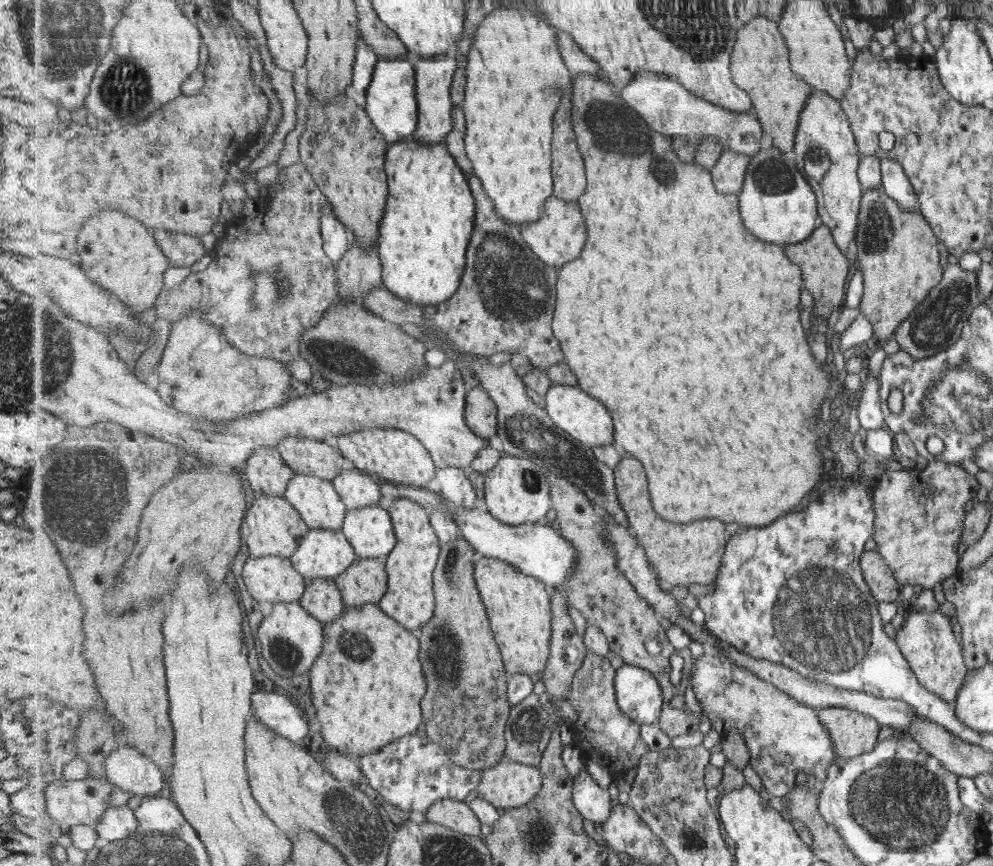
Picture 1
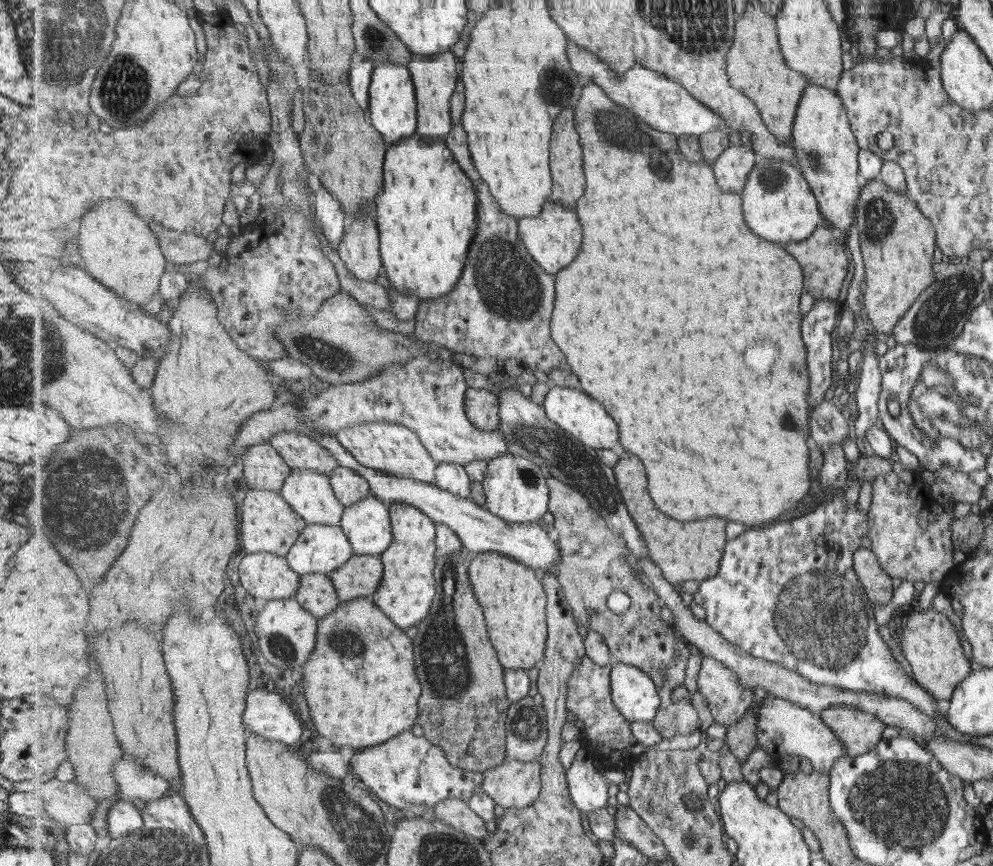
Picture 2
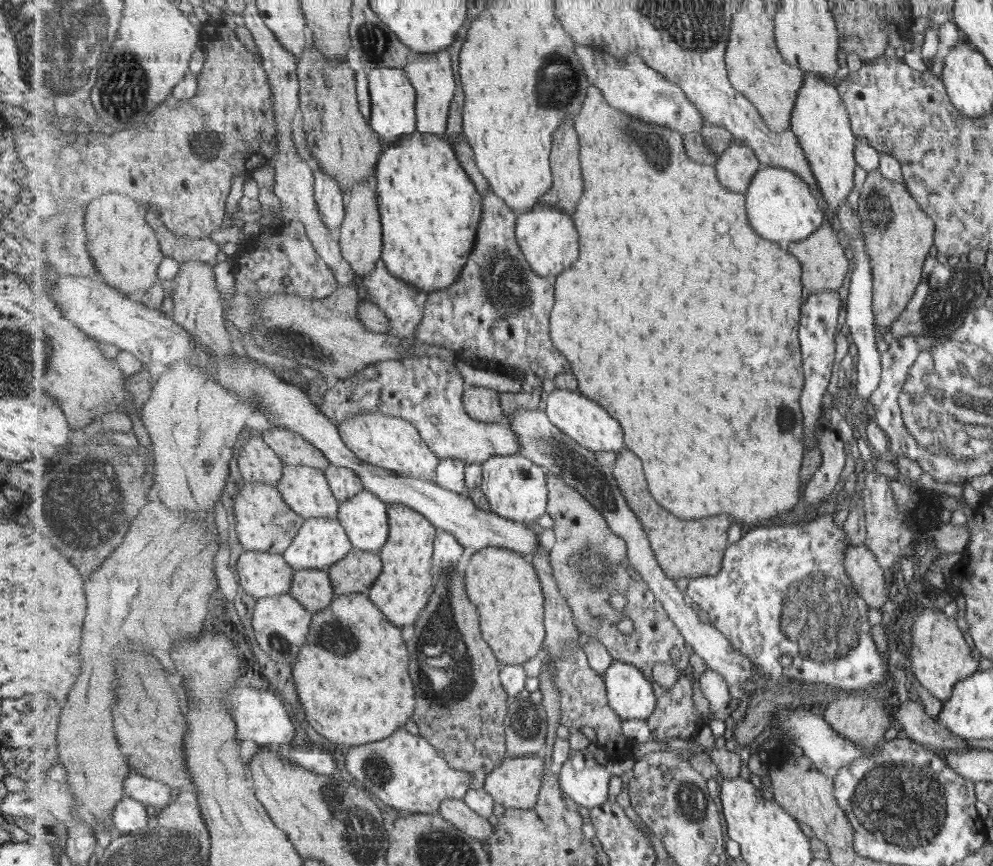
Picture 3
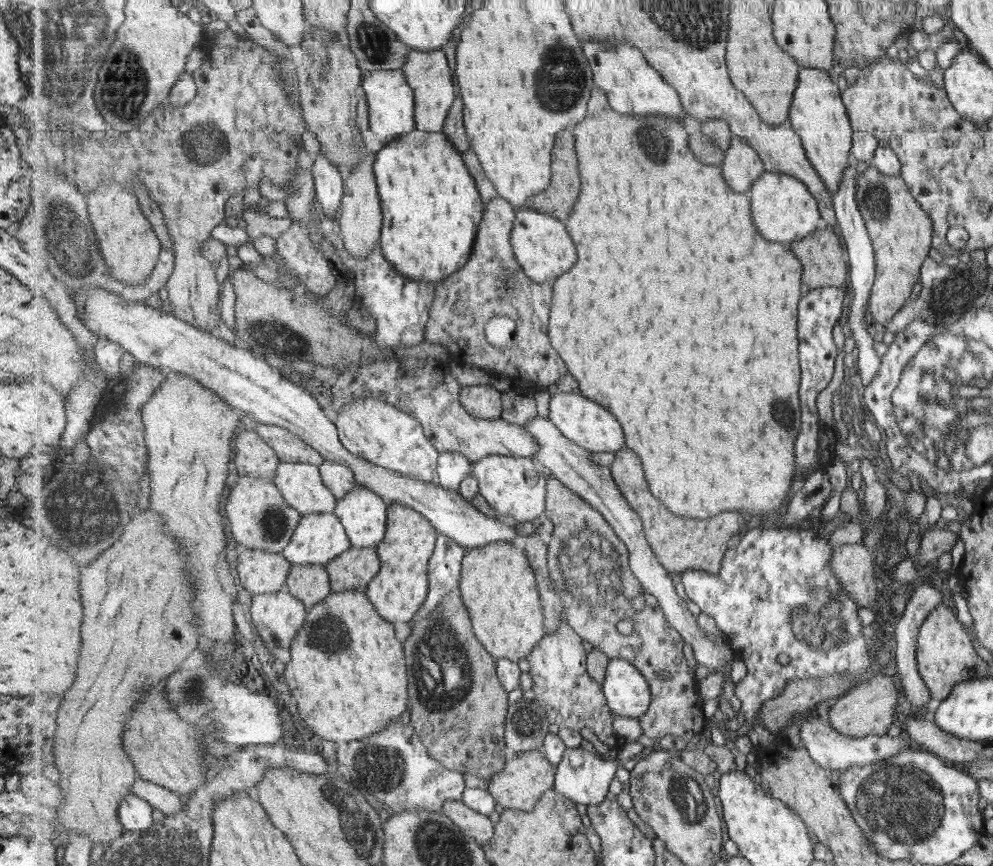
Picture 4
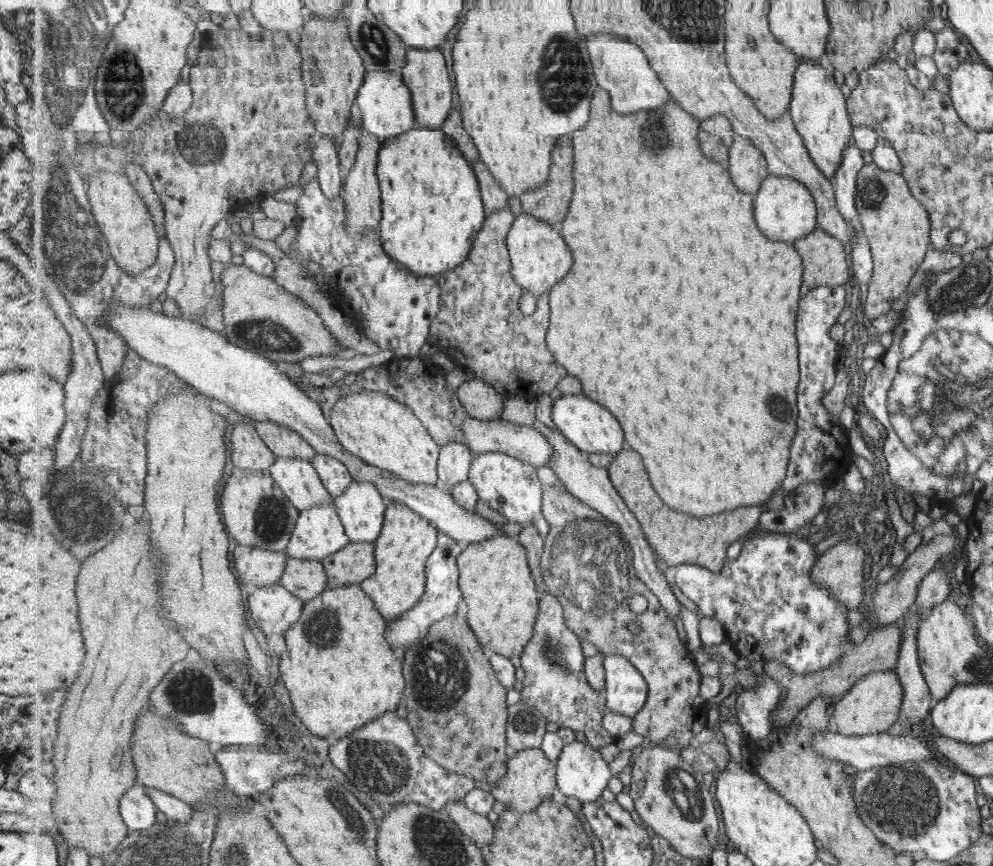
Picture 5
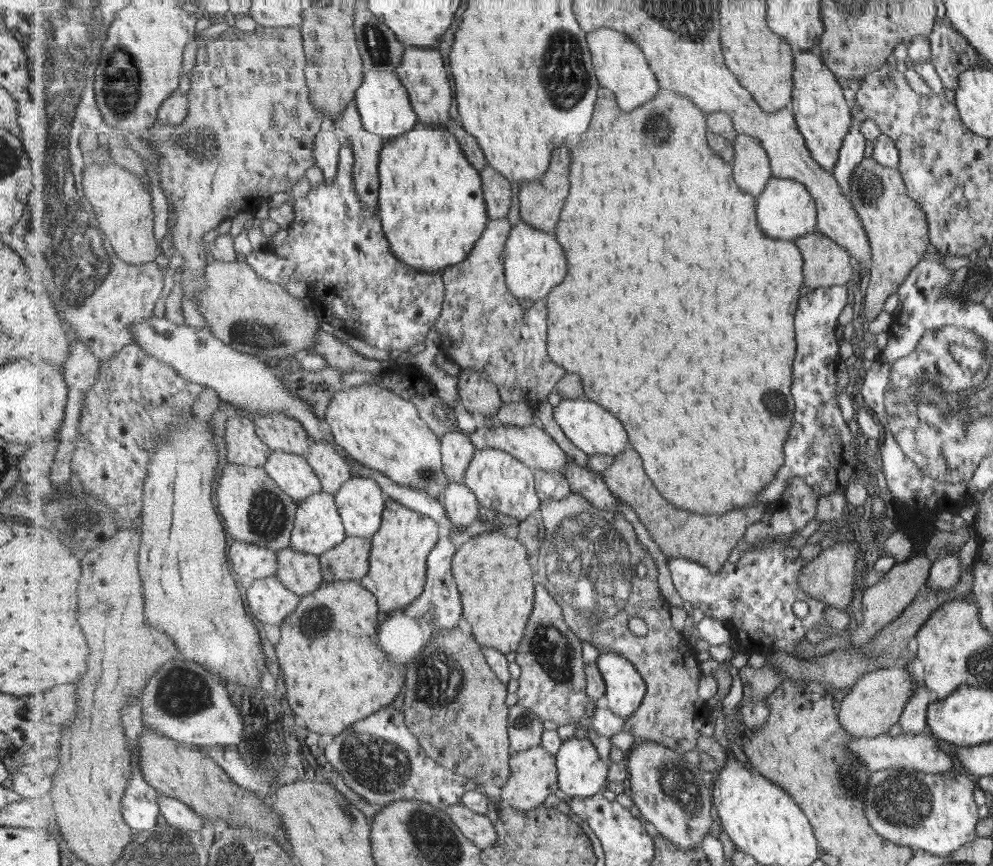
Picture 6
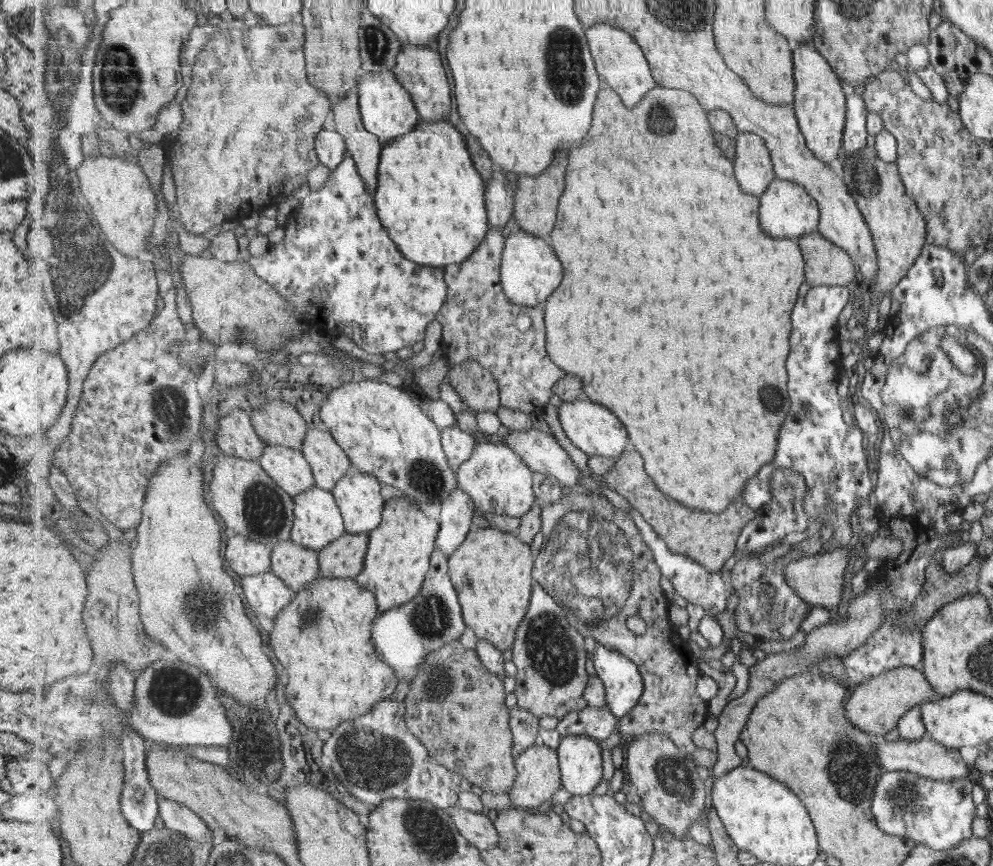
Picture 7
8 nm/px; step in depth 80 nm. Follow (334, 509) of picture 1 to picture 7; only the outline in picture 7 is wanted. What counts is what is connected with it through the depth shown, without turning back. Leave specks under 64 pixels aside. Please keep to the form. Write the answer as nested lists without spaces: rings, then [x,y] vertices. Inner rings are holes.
[[[267,444],[259,461],[273,481],[291,497],[297,497],[309,488],[317,487],[312,465],[302,449]]]

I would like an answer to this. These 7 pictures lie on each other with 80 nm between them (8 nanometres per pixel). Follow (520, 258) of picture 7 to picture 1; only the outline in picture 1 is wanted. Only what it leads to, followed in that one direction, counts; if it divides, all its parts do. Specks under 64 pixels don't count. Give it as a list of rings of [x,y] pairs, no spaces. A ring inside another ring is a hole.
[[[554,194],[547,198],[541,218],[532,223],[523,223],[520,231],[527,244],[549,268],[559,269],[563,264],[575,260],[587,242],[587,226],[581,214],[581,206],[577,202],[571,202],[571,200],[567,202],[557,198]]]

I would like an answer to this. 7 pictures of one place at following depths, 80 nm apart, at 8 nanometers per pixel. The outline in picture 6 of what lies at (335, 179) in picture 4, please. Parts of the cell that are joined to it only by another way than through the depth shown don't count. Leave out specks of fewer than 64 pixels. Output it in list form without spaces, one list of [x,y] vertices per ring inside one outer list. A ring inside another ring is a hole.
[[[321,131],[316,137],[314,155],[317,166],[321,168],[325,178],[325,184],[333,186],[332,180],[336,179],[340,163],[340,150],[343,147],[344,136],[339,131]]]

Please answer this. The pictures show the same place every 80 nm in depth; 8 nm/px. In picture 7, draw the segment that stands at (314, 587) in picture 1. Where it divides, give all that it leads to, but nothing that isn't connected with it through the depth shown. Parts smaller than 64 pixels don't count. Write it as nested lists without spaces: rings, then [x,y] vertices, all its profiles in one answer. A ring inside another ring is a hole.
[[[292,540],[272,548],[271,567],[273,573],[297,592],[321,576],[319,553],[311,548],[303,548]]]

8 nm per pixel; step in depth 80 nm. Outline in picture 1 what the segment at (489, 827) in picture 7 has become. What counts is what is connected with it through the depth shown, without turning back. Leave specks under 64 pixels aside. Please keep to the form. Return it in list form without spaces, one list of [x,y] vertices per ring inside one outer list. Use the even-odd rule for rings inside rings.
[[[458,799],[437,801],[425,814],[427,823],[439,823],[469,836],[481,836],[481,820],[469,803]]]

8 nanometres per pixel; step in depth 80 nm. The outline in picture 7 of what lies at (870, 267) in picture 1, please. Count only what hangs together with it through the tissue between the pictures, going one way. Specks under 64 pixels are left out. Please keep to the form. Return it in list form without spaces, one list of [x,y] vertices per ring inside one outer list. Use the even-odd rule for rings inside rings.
[[[865,147],[858,150],[856,155],[848,156],[844,165],[839,160],[837,168],[848,184],[852,195],[856,197],[858,207],[870,226],[877,251],[877,278],[875,284],[869,287],[868,313],[864,328],[867,332],[878,331],[877,304],[887,291],[901,280],[908,269],[918,258],[923,246],[926,244],[926,221],[916,207],[915,201],[904,191],[903,181],[900,179],[896,163],[881,160],[877,156],[876,147]]]

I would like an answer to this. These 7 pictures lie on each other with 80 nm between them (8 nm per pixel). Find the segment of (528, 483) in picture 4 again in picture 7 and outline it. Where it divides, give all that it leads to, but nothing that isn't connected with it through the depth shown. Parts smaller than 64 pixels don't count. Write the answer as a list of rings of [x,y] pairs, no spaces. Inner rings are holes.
[[[479,443],[457,472],[458,486],[471,495],[477,510],[522,518],[537,502],[532,468],[509,445]]]

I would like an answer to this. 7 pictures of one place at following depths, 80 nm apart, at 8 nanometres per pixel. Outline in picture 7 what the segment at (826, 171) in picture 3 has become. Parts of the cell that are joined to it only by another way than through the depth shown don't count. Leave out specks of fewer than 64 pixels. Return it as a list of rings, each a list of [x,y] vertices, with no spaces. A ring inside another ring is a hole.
[[[797,44],[793,51],[796,80],[793,103],[800,130],[808,141],[808,147],[819,160],[837,166],[847,122],[847,98],[841,88],[842,81],[837,78],[832,65],[820,54],[815,44]]]

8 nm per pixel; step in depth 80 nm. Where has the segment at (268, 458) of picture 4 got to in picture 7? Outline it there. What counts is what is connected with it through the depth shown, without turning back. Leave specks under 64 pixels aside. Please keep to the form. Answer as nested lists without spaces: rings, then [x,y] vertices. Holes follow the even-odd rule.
[[[234,405],[227,416],[219,418],[216,444],[225,455],[259,461],[267,443],[257,434],[250,411]]]

